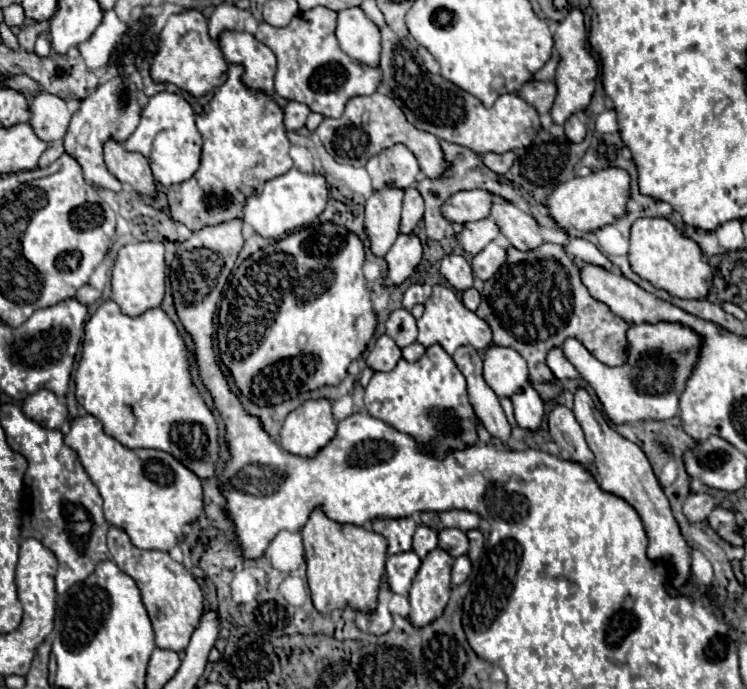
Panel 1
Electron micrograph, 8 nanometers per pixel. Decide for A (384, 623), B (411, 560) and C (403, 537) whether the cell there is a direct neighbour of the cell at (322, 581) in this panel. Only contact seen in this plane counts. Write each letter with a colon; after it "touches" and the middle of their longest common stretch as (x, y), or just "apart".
A: touches (377, 600)
B: touches (384, 565)
C: touches (383, 537)

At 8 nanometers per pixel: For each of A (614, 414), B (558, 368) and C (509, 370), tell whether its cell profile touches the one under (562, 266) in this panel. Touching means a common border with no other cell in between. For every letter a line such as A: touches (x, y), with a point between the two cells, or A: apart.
A: touches (595, 356)
B: touches (547, 362)
C: touches (519, 355)

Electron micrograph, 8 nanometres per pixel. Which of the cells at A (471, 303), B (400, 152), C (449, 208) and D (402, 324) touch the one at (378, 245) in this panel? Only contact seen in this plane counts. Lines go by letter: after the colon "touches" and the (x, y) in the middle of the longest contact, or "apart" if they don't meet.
A: apart
B: touches (390, 187)
C: apart
D: apart

